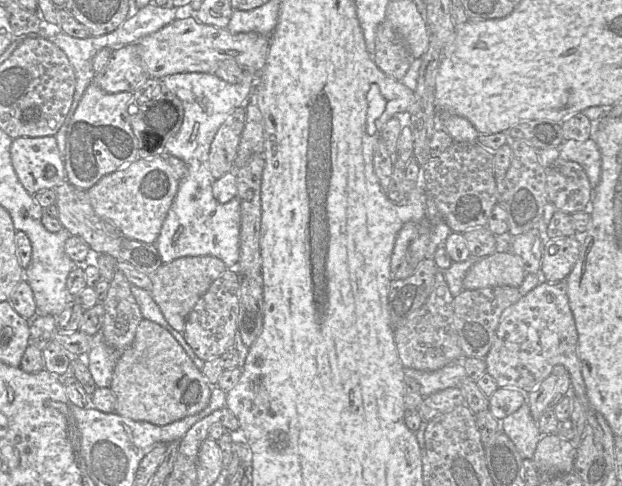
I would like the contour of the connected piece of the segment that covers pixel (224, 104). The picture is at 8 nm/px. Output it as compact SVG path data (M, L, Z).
M244 71L244 77L238 84L230 84L215 74L200 72L184 72L160 78L166 87L182 102L184 115L183 122L176 133L165 146L165 155L172 155L183 160L188 173L180 180L177 193L167 212L159 236L155 245L159 252L162 263L171 262L185 256L209 255L221 259L228 269L236 269L240 255L240 202L237 197L225 204L220 204L212 193L214 179L209 168L209 151L211 143L220 126L228 115L240 107L250 93L255 92L254 74Z

